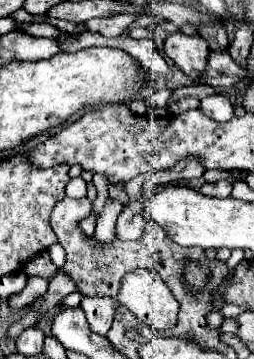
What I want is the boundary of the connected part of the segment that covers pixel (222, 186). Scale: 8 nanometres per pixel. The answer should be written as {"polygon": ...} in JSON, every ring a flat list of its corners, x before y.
{"polygon":[[219,180,219,182,215,182,215,184,205,182,205,184,201,186,201,194,205,194,205,196,219,196,219,198,225,198,225,196,231,194,231,188,233,188,233,182,229,182,229,180]]}

